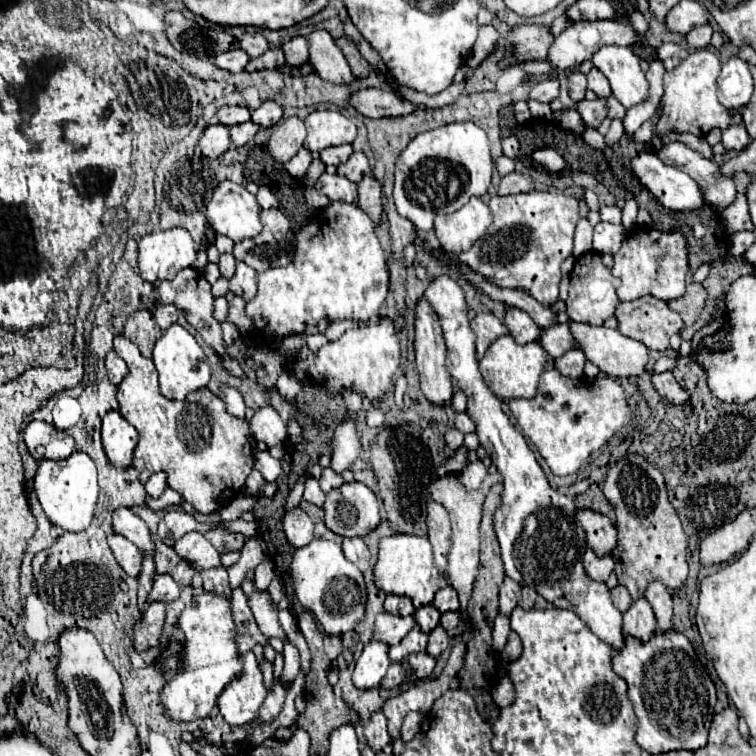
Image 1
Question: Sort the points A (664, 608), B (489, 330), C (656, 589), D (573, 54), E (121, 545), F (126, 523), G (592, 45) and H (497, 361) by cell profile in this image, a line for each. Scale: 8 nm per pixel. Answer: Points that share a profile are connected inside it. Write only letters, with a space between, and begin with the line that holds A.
A C
B
D G
E
F
H

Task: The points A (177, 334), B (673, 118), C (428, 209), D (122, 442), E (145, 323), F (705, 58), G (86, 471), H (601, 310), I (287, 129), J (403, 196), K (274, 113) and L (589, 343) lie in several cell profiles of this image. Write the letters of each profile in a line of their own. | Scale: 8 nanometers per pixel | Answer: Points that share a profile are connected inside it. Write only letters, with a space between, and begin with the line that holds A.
A
B F
C J
D
E
G
H
I
K
L

